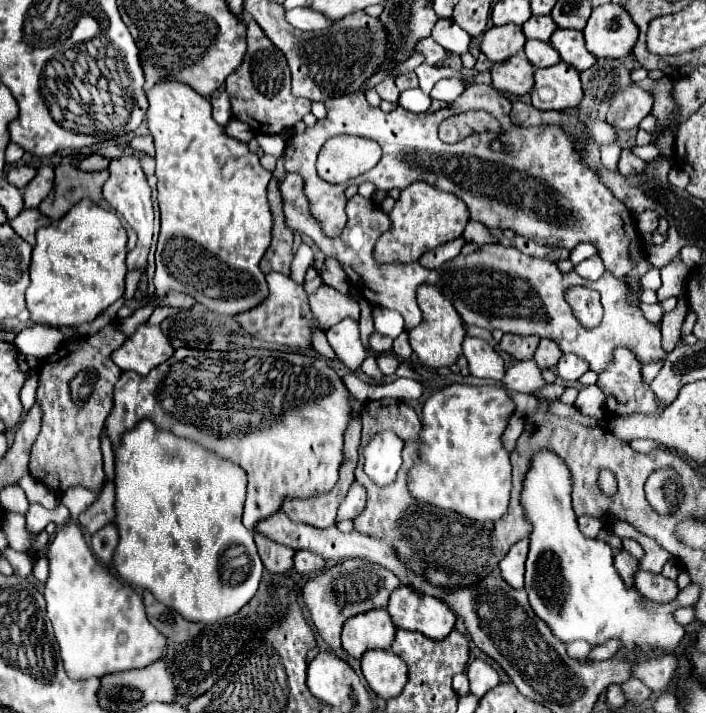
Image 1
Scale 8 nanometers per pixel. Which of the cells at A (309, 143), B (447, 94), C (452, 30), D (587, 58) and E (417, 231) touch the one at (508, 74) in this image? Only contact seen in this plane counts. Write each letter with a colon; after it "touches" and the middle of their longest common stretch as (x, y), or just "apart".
A: touches (500, 91)
B: apart
C: apart
D: apart
E: apart

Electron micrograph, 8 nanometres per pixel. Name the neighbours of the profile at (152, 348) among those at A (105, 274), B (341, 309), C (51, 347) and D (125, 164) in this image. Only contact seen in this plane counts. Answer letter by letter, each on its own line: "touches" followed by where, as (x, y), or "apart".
A: apart
B: apart
C: apart
D: apart

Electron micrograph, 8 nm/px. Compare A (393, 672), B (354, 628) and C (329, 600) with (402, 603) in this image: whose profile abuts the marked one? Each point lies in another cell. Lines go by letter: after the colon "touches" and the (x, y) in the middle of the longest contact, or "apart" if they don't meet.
A: apart
B: touches (391, 618)
C: touches (391, 595)

